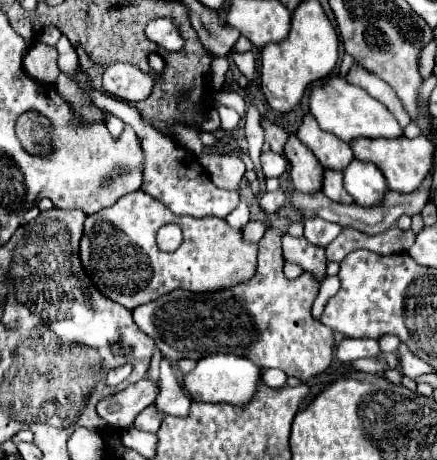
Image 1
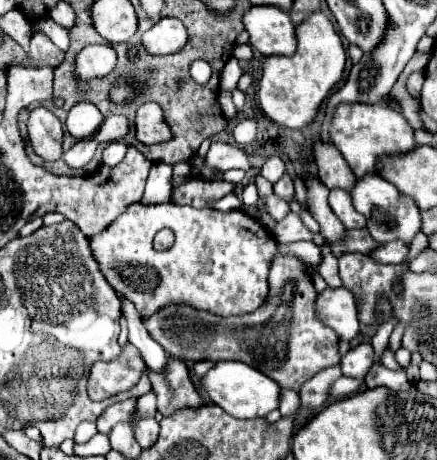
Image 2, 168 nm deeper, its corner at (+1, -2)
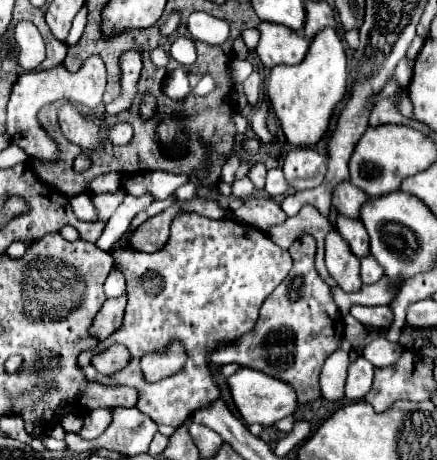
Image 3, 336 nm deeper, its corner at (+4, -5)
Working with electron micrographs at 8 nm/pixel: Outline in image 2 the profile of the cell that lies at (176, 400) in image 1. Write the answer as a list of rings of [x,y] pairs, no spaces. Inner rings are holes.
[[[118,295],[120,301],[122,301],[122,307],[124,307],[124,317],[128,319],[128,329],[130,329],[130,335],[128,335],[128,341],[142,353],[142,359],[144,363],[148,365],[148,369],[152,369],[154,373],[162,373],[166,371],[166,365],[168,365],[168,355],[164,353],[164,349],[146,333],[144,325],[142,325],[142,319],[140,315],[136,313],[134,305],[124,299],[122,295]]]

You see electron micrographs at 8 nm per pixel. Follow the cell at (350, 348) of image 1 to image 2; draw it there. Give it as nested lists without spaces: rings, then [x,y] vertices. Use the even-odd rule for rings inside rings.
[[[362,341],[356,347],[348,349],[348,353],[340,361],[340,367],[346,377],[360,377],[362,379],[368,373],[368,369],[372,367],[372,361],[374,361],[372,345],[368,341]]]

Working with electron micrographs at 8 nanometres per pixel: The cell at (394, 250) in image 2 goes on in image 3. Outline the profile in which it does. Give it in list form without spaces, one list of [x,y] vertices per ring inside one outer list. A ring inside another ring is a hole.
[[[371,254],[365,260],[361,260],[363,284],[375,284],[381,276],[383,276],[383,268],[377,264],[377,260]]]

